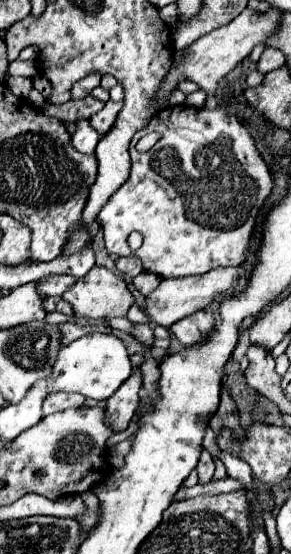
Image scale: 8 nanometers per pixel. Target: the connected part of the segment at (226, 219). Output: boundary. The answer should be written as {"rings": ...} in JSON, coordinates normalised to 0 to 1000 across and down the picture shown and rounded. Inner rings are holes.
{"rings":[[[646,190],[570,193],[515,218],[509,229],[460,244],[447,258],[447,283],[447,323],[337,384],[371,457],[405,457],[419,464],[467,460],[502,489],[557,496],[564,504],[694,496],[735,482],[825,478],[852,464],[880,403],[935,348],[935,316],[914,291],[893,283],[859,236],[811,211],[777,208],[770,193],[742,193],[735,200]],[[522,236],[557,244],[550,255],[509,276],[467,273],[481,247]],[[447,417],[488,421],[488,446],[474,453],[454,453],[433,439]]]}

